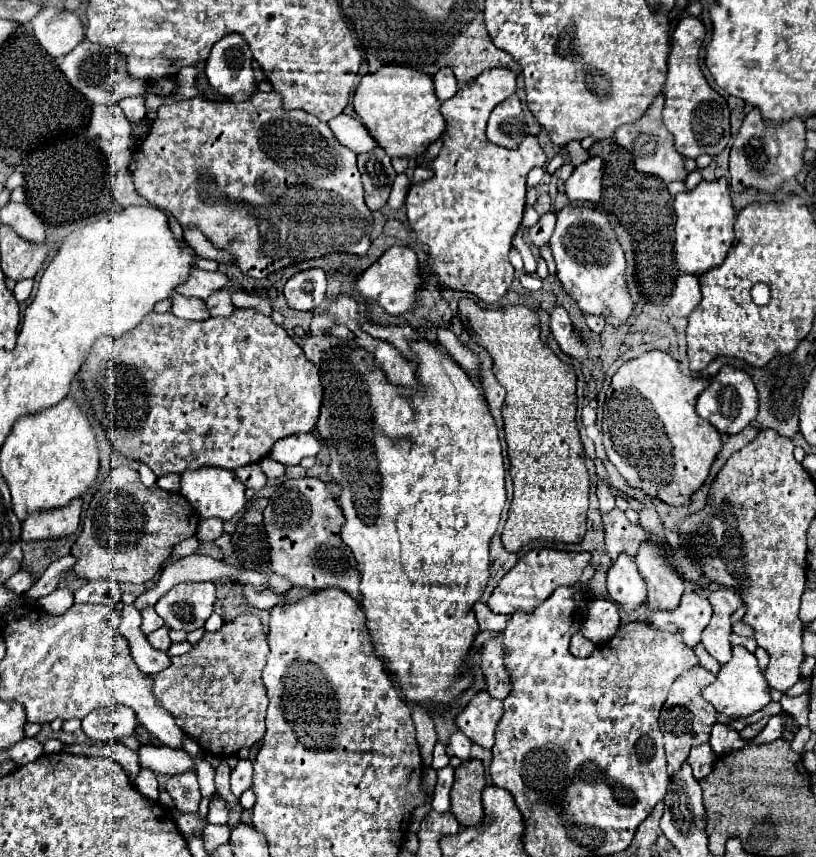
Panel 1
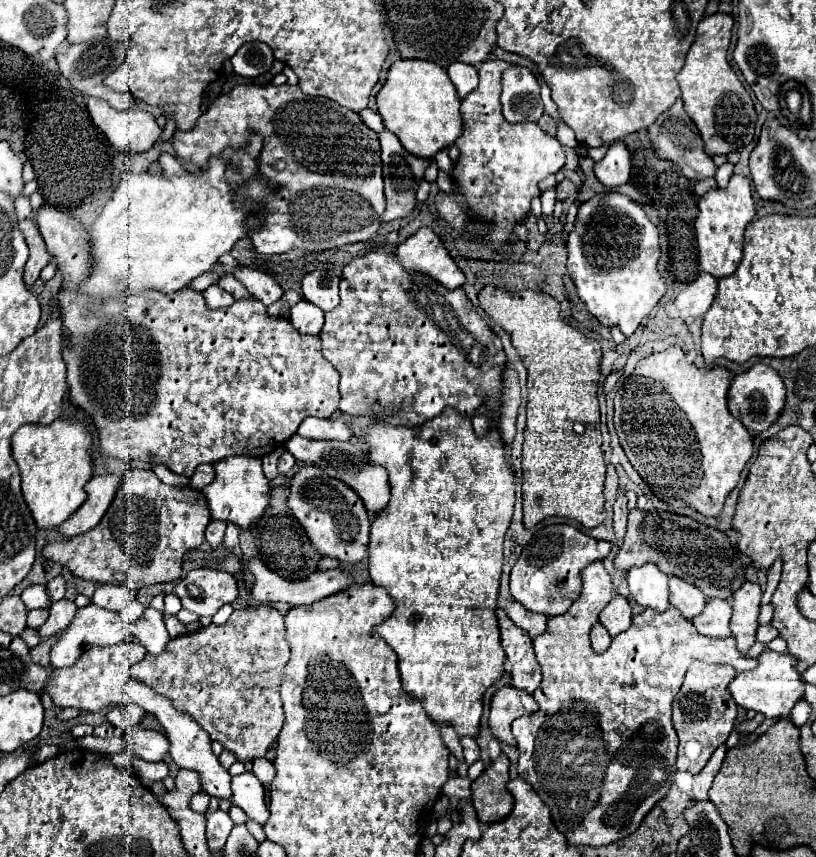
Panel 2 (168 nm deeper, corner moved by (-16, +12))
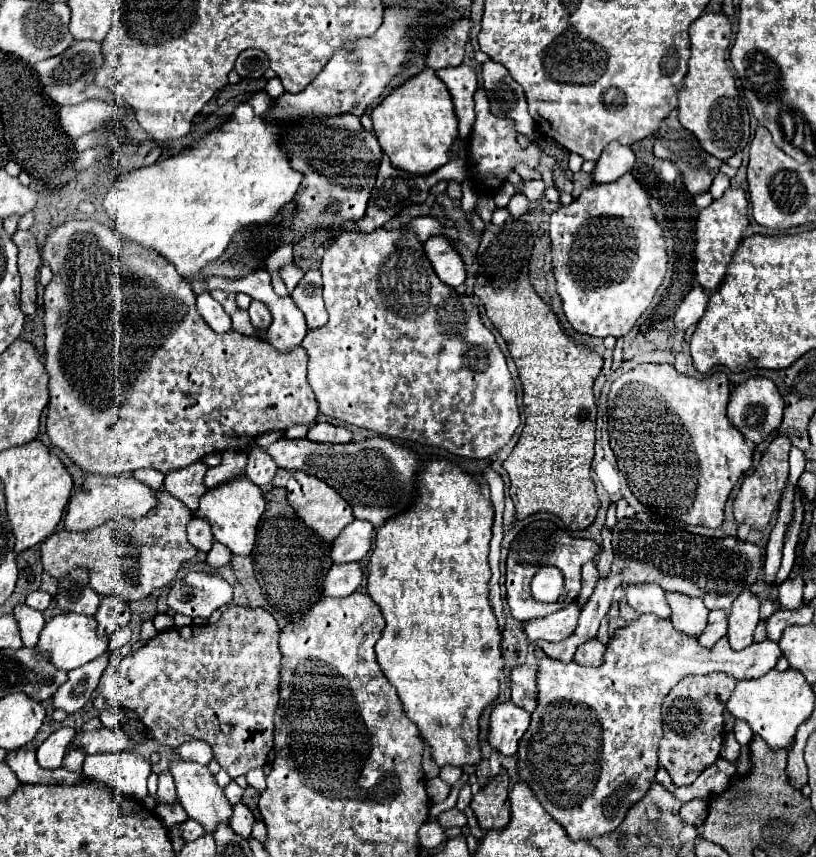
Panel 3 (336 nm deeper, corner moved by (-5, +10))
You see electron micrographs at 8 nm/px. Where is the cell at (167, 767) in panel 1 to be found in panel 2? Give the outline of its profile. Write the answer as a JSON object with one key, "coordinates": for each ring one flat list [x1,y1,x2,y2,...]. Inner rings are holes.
{"coordinates":[[132,726,124,734,128,736,126,750,146,762,158,762,168,754,168,738,156,730]]}

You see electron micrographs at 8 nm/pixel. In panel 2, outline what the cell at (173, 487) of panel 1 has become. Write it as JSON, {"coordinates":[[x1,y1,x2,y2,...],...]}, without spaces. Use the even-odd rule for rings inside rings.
{"coordinates":[[200,464,194,472,194,476,190,478,190,486,196,490,202,490,212,480,214,480,214,466,212,464]]}

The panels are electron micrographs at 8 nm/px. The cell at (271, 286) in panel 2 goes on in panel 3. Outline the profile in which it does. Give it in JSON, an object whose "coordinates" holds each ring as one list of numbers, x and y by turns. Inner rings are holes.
{"coordinates":[[251,300,251,304,249,304,249,316,251,316,251,324,255,328,263,328,263,330,269,328,271,314,269,314,269,308,263,302]]}

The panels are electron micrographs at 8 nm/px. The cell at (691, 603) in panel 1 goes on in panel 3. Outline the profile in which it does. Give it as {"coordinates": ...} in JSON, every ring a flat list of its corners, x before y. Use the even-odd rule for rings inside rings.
{"coordinates":[[711,610,709,618,707,618,707,626,699,634,697,640,703,648,711,648,725,634,727,634,727,612,725,610]]}

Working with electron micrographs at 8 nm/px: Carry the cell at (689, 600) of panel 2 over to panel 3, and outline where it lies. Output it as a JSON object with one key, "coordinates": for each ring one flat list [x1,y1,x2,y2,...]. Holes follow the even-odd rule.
{"coordinates":[[667,592,667,604,671,608,671,622,677,630,691,636,701,634,709,614,701,598,691,598,679,592]]}

